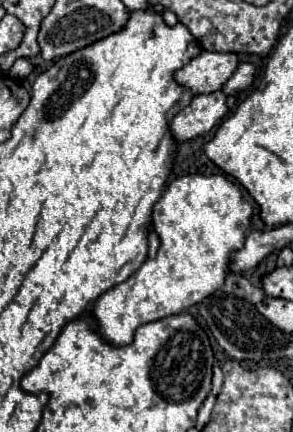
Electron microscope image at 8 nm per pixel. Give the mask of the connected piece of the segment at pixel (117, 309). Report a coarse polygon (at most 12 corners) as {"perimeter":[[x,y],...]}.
{"perimeter":[[224,174],[176,178],[152,212],[158,256],[92,306],[100,334],[222,288],[250,202]]}

